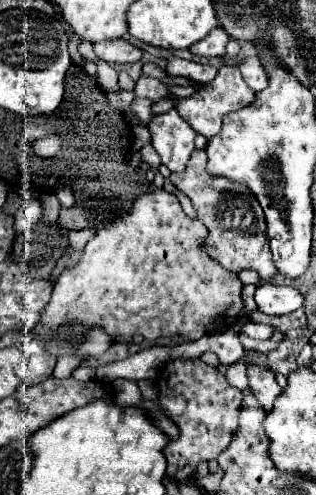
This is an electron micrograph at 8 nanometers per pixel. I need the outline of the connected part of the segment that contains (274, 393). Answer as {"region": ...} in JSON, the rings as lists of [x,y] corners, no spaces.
{"region":[[[248,366],[248,380],[250,380],[250,388],[252,388],[254,396],[258,398],[258,402],[262,404],[262,408],[266,412],[270,412],[274,406],[274,400],[282,392],[282,388],[278,386],[278,382],[274,378],[274,372],[266,370],[262,366]]]}

